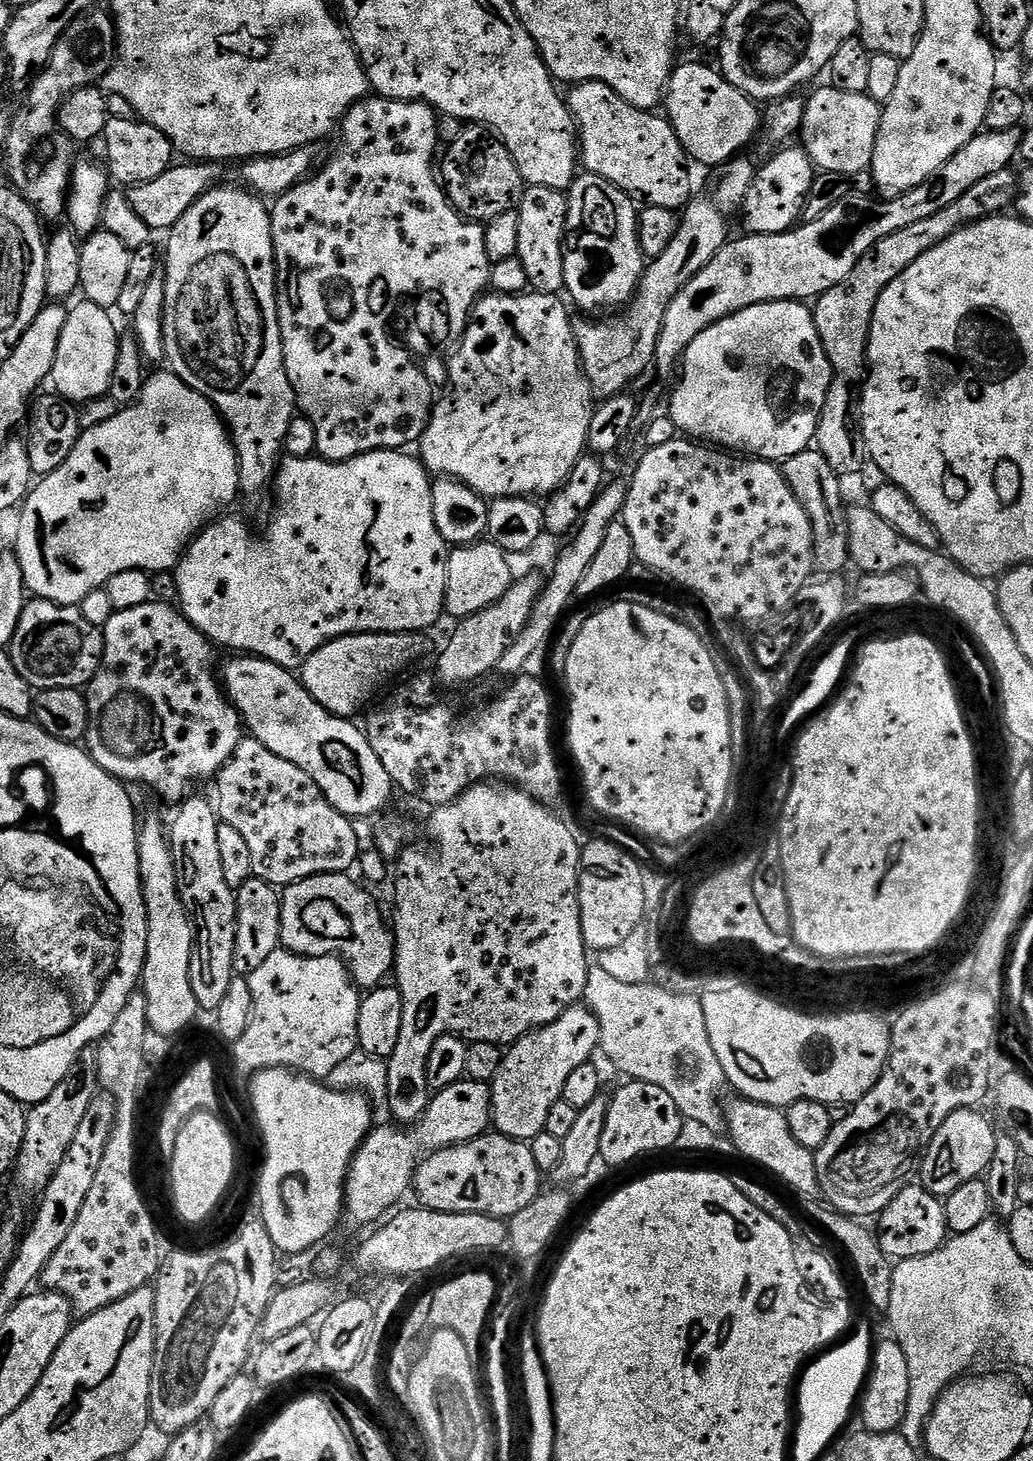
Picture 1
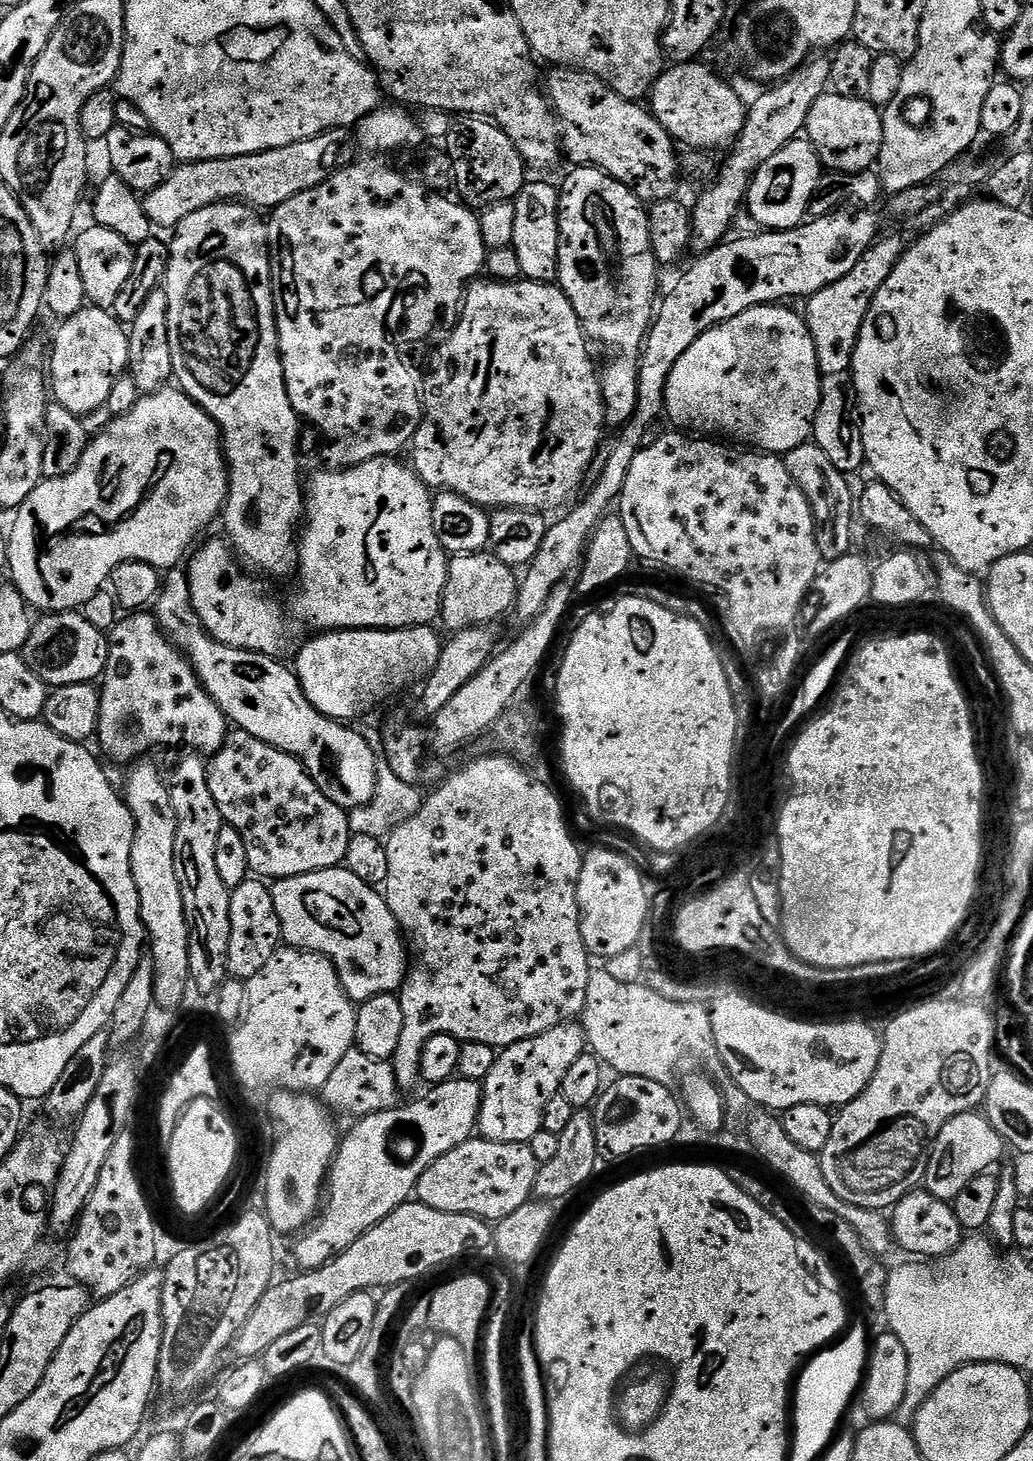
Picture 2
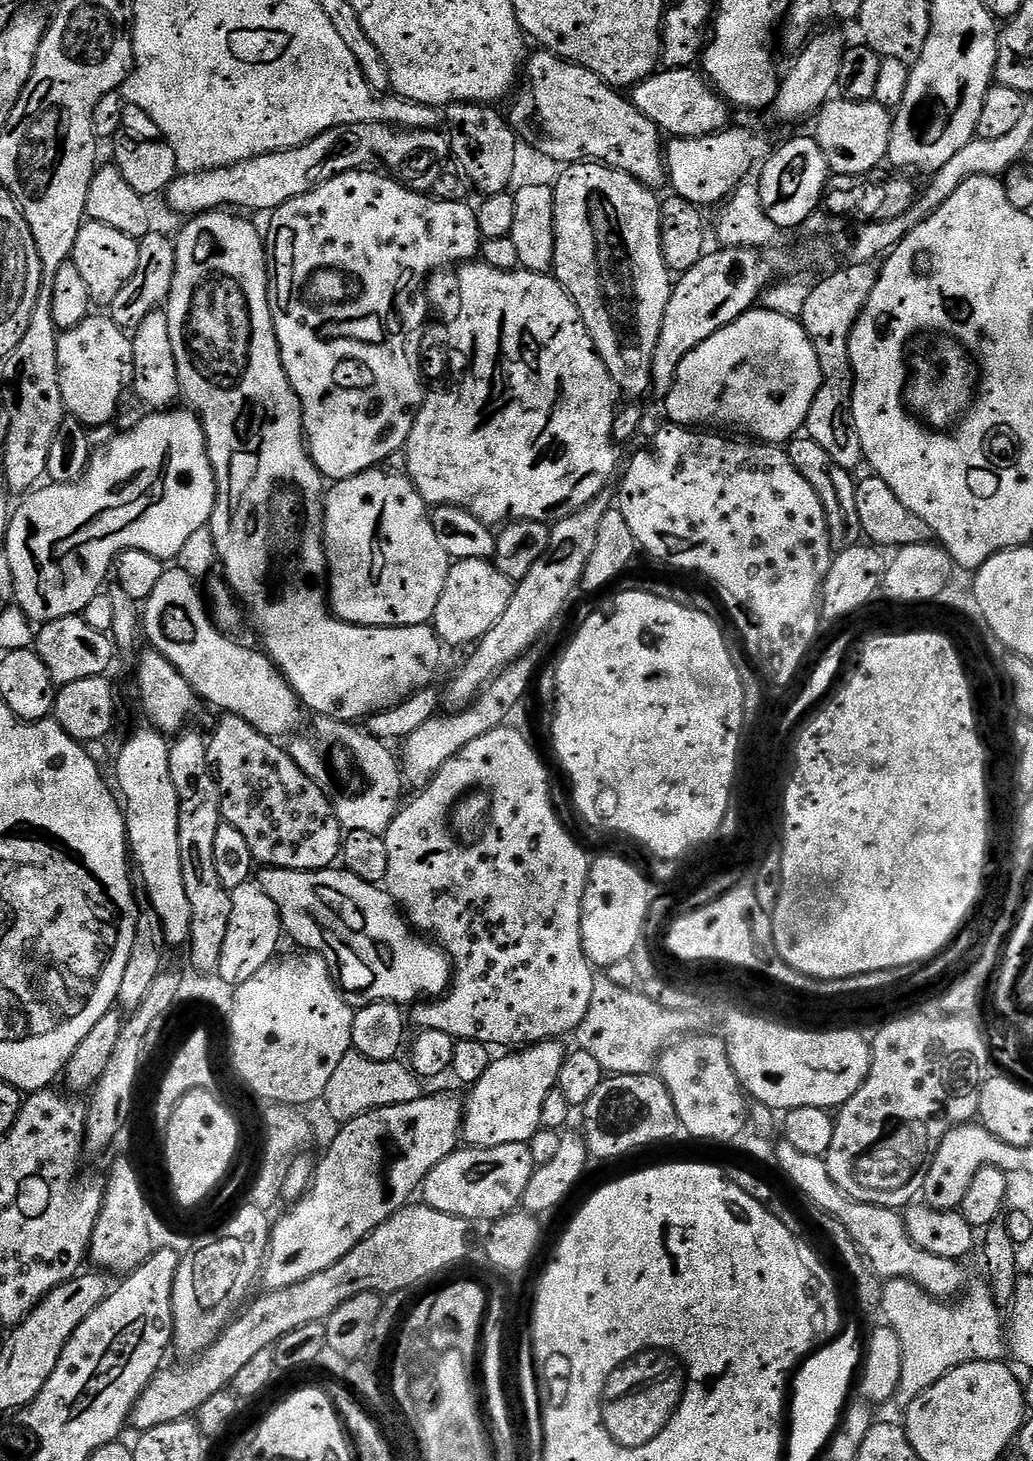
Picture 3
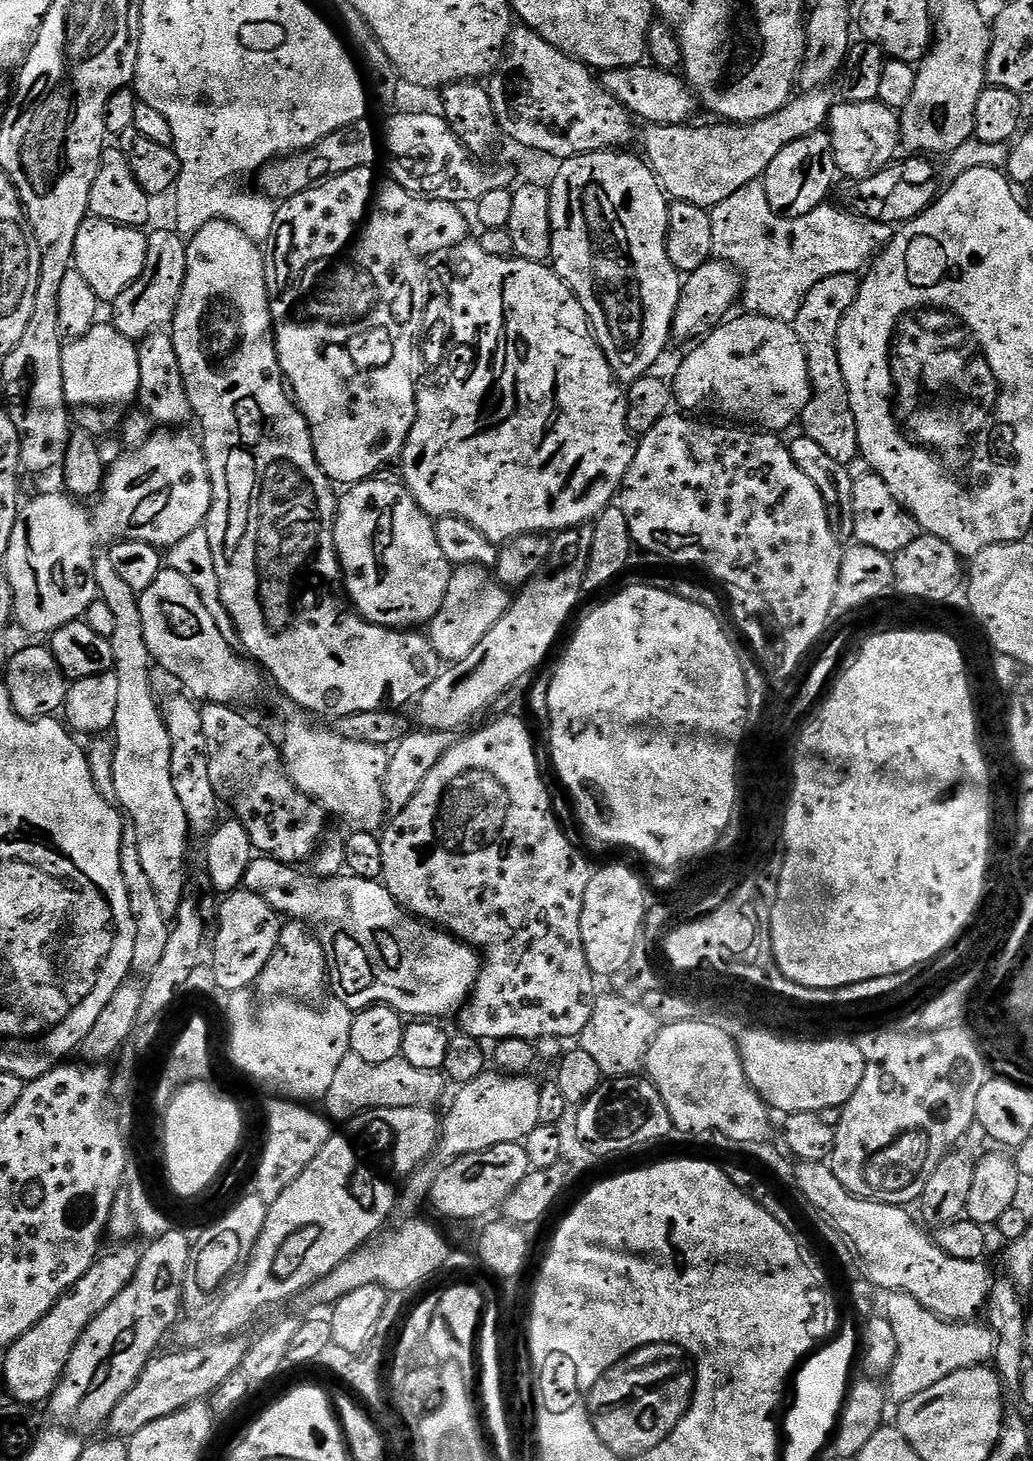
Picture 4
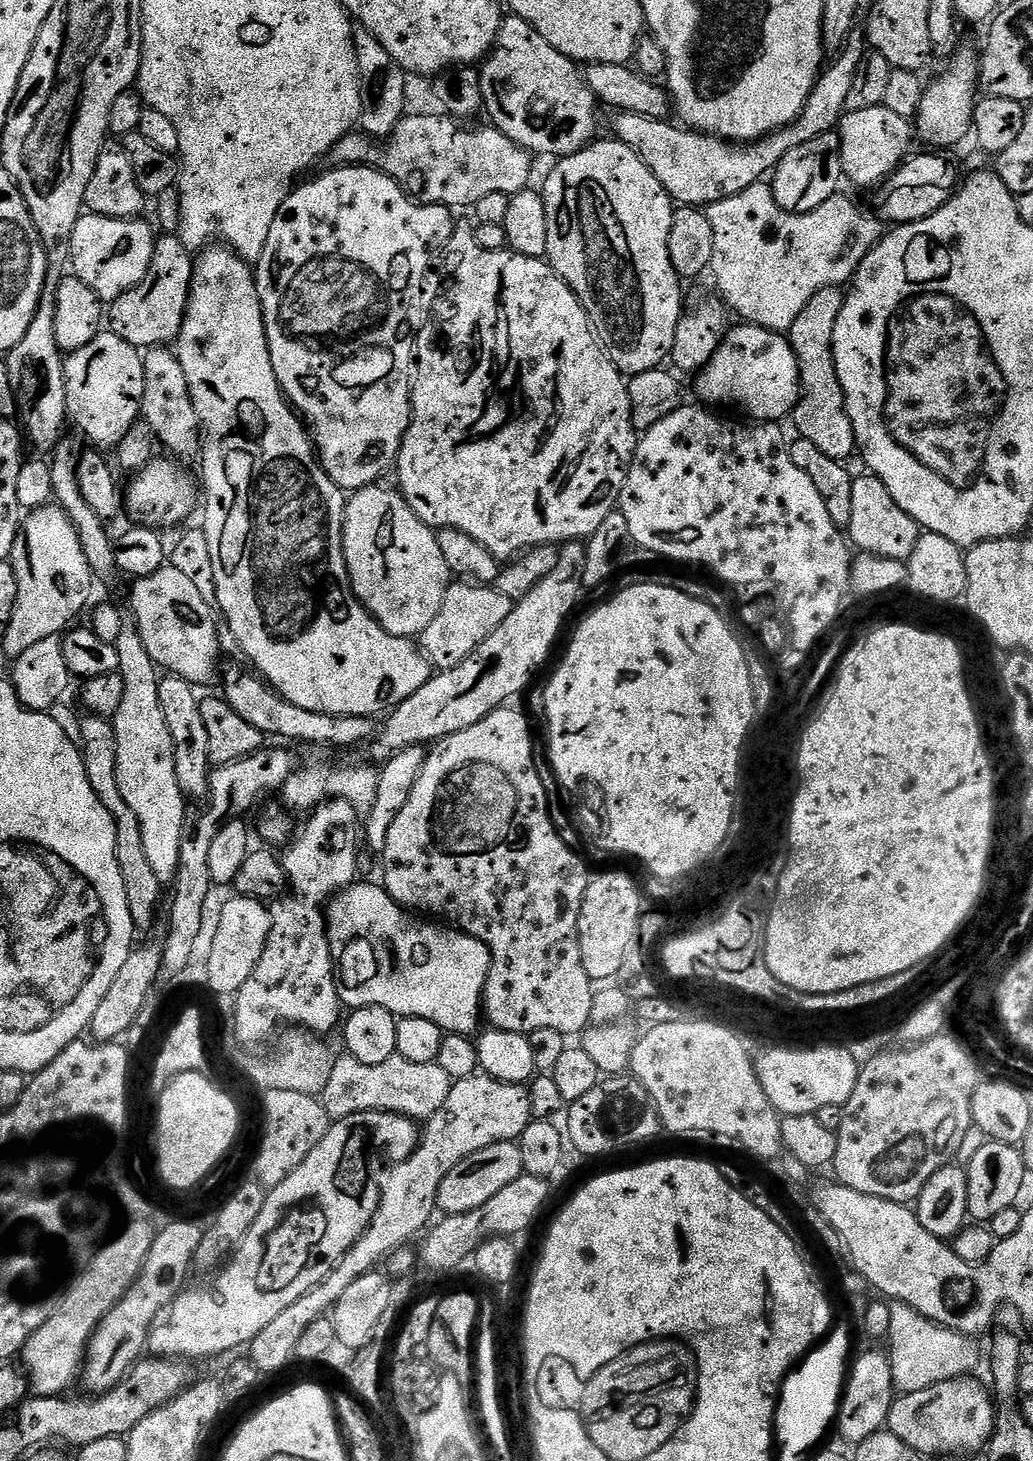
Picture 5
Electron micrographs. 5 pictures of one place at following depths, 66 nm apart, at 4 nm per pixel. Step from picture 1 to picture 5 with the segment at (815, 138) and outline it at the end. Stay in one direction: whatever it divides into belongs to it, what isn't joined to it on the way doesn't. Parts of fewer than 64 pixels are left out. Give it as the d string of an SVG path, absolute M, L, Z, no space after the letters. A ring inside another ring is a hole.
M881 106L870 110L845 111L838 125L838 135L843 175L847 179L849 176L858 187L871 189L887 180L904 163L910 152L908 147L914 141L914 128L909 120Z

